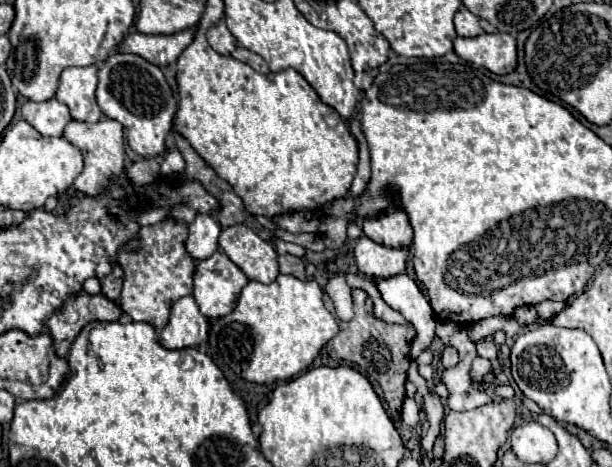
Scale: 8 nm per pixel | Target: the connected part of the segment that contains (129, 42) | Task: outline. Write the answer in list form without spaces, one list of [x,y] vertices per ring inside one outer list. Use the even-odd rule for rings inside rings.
[[[197,26],[177,34],[141,34],[141,32],[127,34],[123,42],[117,46],[117,52],[143,56],[147,62],[165,68],[171,66],[179,58],[179,54],[191,44],[195,32]]]

